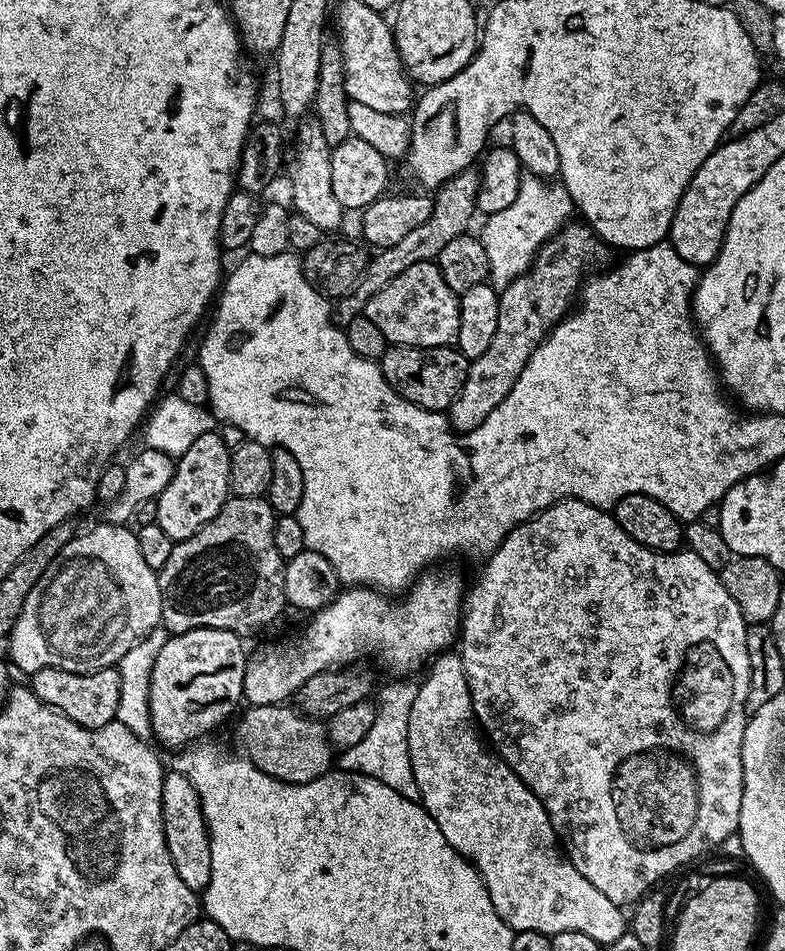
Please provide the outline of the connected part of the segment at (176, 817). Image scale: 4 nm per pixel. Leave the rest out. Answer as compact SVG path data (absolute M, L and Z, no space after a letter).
M175 770L169 771L162 782L162 830L178 878L182 878L192 892L203 893L210 882L210 838L206 818L202 814L198 790L194 790L190 778Z

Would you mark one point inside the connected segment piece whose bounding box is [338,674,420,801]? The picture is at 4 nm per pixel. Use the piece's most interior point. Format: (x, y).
(383, 753)

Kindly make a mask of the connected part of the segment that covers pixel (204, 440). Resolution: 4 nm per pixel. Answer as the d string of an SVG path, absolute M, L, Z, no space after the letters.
M213 430L202 434L186 454L175 461L176 469L170 478L170 486L162 490L156 500L158 502L158 518L156 524L170 534L173 542L190 538L201 526L209 524L222 510L222 506L230 499L230 458L221 433Z

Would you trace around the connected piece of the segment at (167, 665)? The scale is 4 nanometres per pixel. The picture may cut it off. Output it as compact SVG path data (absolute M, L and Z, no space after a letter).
M195 628L189 632L169 635L167 642L158 650L158 658L150 674L150 722L151 735L157 736L168 748L183 749L199 741L207 732L212 732L232 711L237 711L236 703L241 703L244 693L245 666L248 652L244 650L243 639L226 630L217 628Z

